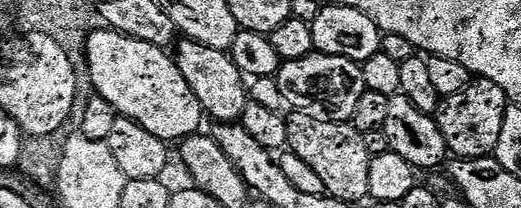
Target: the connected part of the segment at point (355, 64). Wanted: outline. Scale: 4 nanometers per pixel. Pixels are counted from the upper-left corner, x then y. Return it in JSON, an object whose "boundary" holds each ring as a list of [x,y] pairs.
{"boundary":[[[314,51],[300,60],[284,60],[277,79],[292,109],[322,120],[354,121],[357,106],[368,92],[360,61],[324,52]]]}

